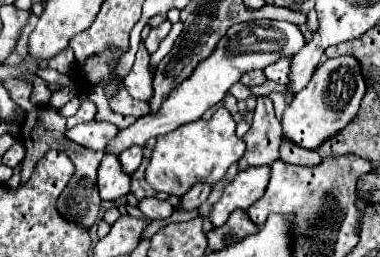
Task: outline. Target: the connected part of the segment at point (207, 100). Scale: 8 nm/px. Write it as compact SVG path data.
M249 20L235 24L227 30L227 34L221 38L221 42L215 46L213 54L201 62L193 76L185 80L181 86L177 86L169 98L163 102L161 110L157 114L141 116L135 124L129 128L119 130L117 138L105 146L105 154L121 154L129 146L143 146L149 138L155 138L159 134L169 134L177 126L183 126L187 122L193 122L203 116L203 112L217 102L223 100L223 96L229 92L229 88L239 82L241 74L251 72L251 70L263 70L265 66L273 64L281 56L293 56L305 46L305 36L303 32L291 24L291 22L281 22L281 20Z

